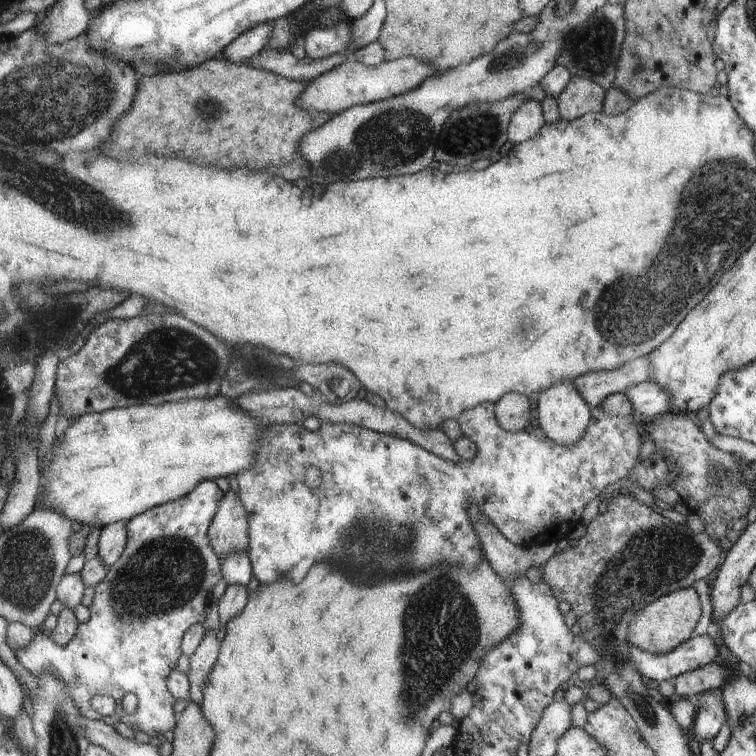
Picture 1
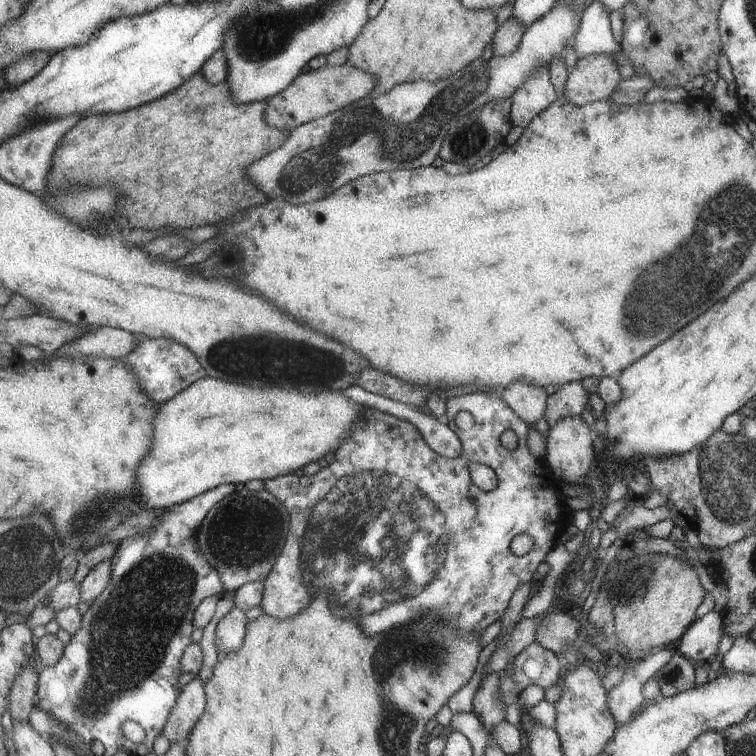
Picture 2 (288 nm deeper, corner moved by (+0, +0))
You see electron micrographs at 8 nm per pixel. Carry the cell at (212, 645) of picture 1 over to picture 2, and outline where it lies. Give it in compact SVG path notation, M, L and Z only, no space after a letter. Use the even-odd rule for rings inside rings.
M199 674L193 676L193 680L183 688L183 696L179 698L179 704L175 706L175 712L171 714L171 720L167 722L165 736L171 742L183 740L187 742L193 728L203 718L209 698L207 698L207 684L203 682Z

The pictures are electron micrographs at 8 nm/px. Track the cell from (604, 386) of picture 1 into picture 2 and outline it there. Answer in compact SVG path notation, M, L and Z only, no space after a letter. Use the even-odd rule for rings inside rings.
M581 382L565 384L557 388L549 398L547 398L547 408L545 408L545 418L549 420L549 426L559 420L561 416L571 416L571 414L583 414L589 410L589 392Z

